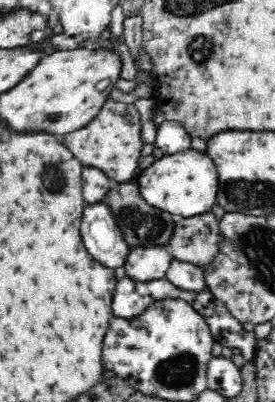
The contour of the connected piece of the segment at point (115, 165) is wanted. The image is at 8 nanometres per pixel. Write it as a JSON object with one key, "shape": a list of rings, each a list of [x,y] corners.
{"shape":[[[108,96],[100,114],[86,128],[60,136],[60,142],[76,156],[75,159],[84,168],[98,169],[114,183],[126,183],[132,182],[137,175],[138,156],[143,145],[140,129],[140,115],[134,102],[114,101]]]}

